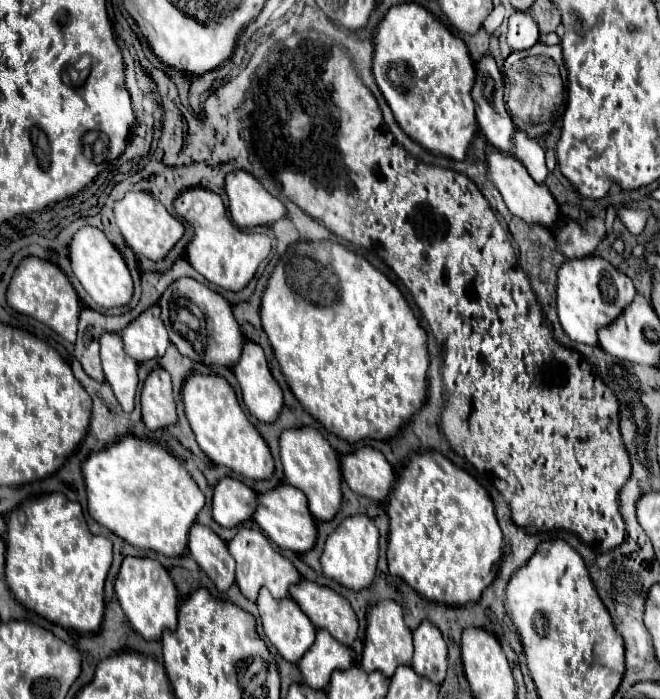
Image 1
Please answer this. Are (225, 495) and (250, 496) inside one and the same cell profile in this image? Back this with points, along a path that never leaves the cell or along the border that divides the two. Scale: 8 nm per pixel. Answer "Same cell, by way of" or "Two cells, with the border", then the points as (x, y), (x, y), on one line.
Same cell, by way of (248, 495)

